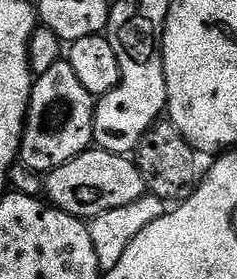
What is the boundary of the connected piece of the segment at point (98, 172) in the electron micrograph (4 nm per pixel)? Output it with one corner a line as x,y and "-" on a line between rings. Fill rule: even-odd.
89,148
63,166
50,171
47,178
46,201
57,210
84,220
113,212
113,208
125,208
147,194
147,185
130,157
108,150

